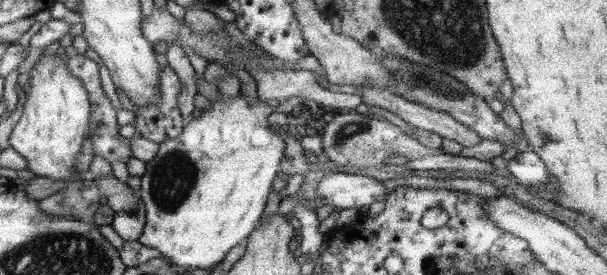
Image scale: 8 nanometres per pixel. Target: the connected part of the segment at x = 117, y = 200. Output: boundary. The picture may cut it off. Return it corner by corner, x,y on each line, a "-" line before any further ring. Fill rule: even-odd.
115,176
96,177
96,186
104,198
108,199
108,205
112,210
126,211
130,215
138,215
138,203
135,197
136,190
129,184
122,183

